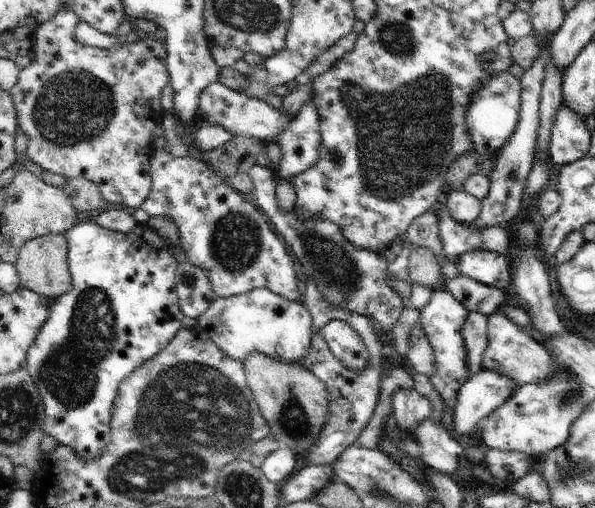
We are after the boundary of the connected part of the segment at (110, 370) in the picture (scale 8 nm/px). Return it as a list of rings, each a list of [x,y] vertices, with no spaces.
[[[77,222],[68,232],[65,232],[68,245],[68,264],[71,274],[72,290],[65,295],[50,302],[49,315],[46,322],[40,327],[36,340],[28,349],[24,367],[28,374],[33,378],[37,386],[39,395],[45,406],[45,417],[43,431],[50,434],[60,445],[68,445],[73,448],[77,462],[91,463],[107,448],[110,440],[110,421],[111,408],[113,400],[116,398],[119,384],[126,378],[135,368],[142,366],[148,359],[156,356],[161,350],[164,350],[170,341],[176,336],[176,333],[182,328],[182,318],[184,313],[179,307],[179,298],[176,290],[175,272],[178,268],[178,261],[170,254],[169,242],[159,233],[156,232],[148,224],[137,224],[127,233],[116,232],[104,227],[98,223],[80,223]]]

